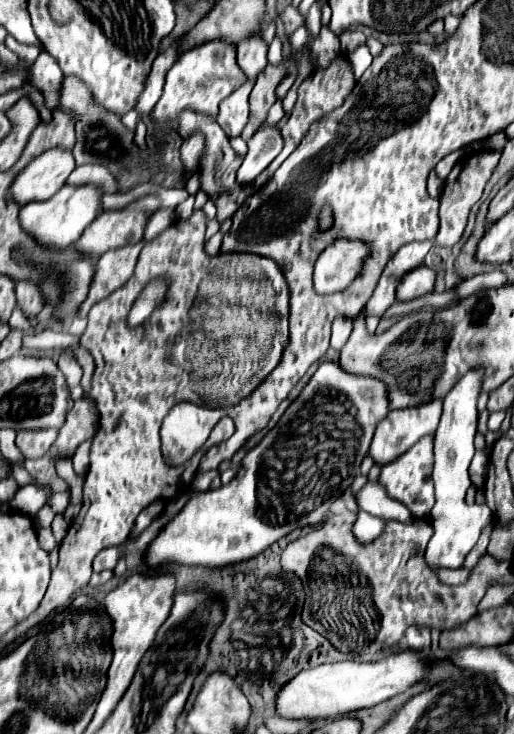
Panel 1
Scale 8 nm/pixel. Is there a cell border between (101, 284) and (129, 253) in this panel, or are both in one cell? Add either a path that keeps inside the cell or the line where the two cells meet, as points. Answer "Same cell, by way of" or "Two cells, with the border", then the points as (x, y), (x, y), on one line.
Same cell, by way of (108, 262)

